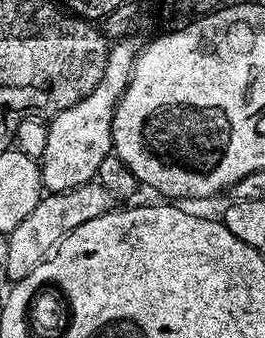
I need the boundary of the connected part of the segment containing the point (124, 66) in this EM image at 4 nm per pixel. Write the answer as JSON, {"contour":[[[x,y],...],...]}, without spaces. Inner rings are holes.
{"contour":[[[118,40],[110,46],[110,54],[106,57],[106,67],[104,68],[104,74],[100,76],[100,82],[96,84],[96,88],[92,92],[88,92],[88,96],[84,96],[76,104],[72,104],[72,108],[64,108],[63,110],[57,111],[53,116],[54,119],[49,119],[47,125],[47,144],[45,145],[44,152],[40,159],[40,165],[42,167],[42,189],[43,191],[51,194],[62,194],[65,190],[71,190],[77,186],[83,186],[85,182],[91,181],[95,177],[94,174],[102,166],[102,161],[106,157],[111,157],[112,147],[114,141],[112,140],[112,120],[114,119],[114,109],[118,106],[118,101],[122,99],[122,94],[126,91],[126,86],[130,82],[130,74],[134,71],[134,59],[136,57],[136,46],[134,50],[133,41],[130,40]]]}

